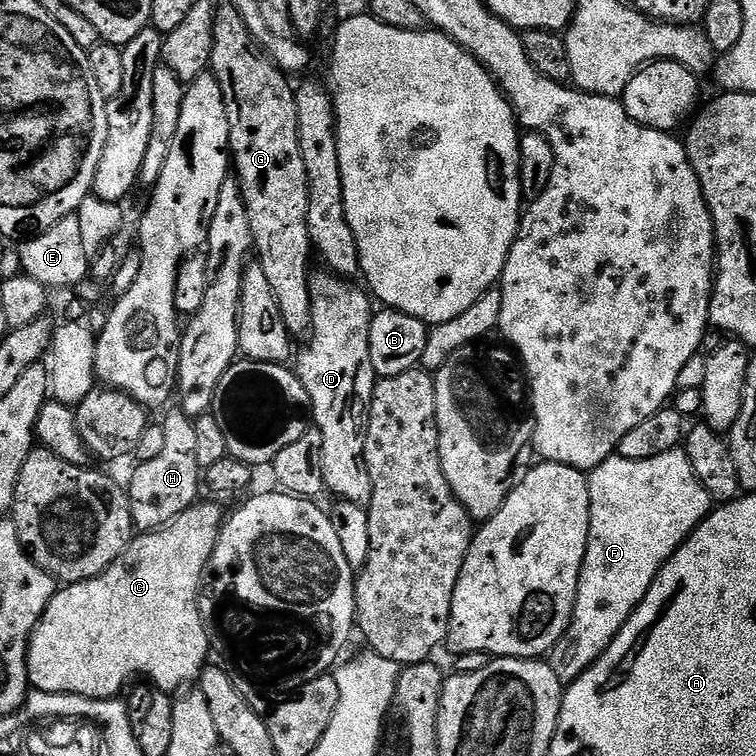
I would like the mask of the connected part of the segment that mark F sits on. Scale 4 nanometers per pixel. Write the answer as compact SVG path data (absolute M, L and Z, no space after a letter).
M683 447L670 450L666 454L658 454L658 458L642 458L641 460L631 460L614 454L609 460L604 460L596 468L591 469L588 476L588 489L590 490L590 534L586 546L586 558L580 571L576 605L572 611L572 621L568 624L568 629L564 631L562 638L553 646L550 653L550 663L554 674L558 674L561 684L565 686L573 684L608 649L610 642L614 642L618 630L622 630L622 626L626 626L630 614L634 614L634 610L642 602L642 598L646 598L646 590L650 590L654 578L660 572L660 567L684 545L684 539L708 517L709 512L714 508L714 501L698 482L698 478L694 474L694 466L690 466L690 458L685 454Z

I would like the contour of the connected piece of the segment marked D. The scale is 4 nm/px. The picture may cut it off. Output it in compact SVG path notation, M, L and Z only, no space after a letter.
M327 270L319 271L313 271L308 282L312 326L307 337L308 345L300 353L295 353L294 371L302 386L306 386L306 394L312 403L314 427L322 434L325 489L333 492L336 500L364 504L372 496L372 487L370 474L364 465L363 434L378 379L370 362L373 301L369 293L352 284L356 282L351 279L341 278Z

